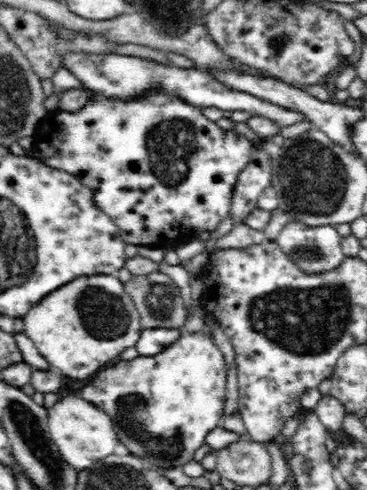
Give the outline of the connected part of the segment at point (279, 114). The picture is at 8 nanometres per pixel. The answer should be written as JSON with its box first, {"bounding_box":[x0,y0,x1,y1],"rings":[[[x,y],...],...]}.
{"bounding_box":[62,50,306,128],"rings":[[[81,50],[67,52],[62,60],[63,68],[75,75],[86,90],[99,91],[104,96],[135,96],[138,93],[143,93],[145,89],[151,88],[152,85],[161,85],[167,92],[177,93],[187,103],[195,104],[197,107],[217,107],[223,111],[237,111],[237,109],[247,111],[253,116],[257,115],[274,121],[279,128],[291,127],[295,123],[306,120],[303,113],[275,105],[249,93],[235,91],[217,81],[204,69],[170,67],[156,62],[146,63],[136,56],[93,54],[93,52]]]}

